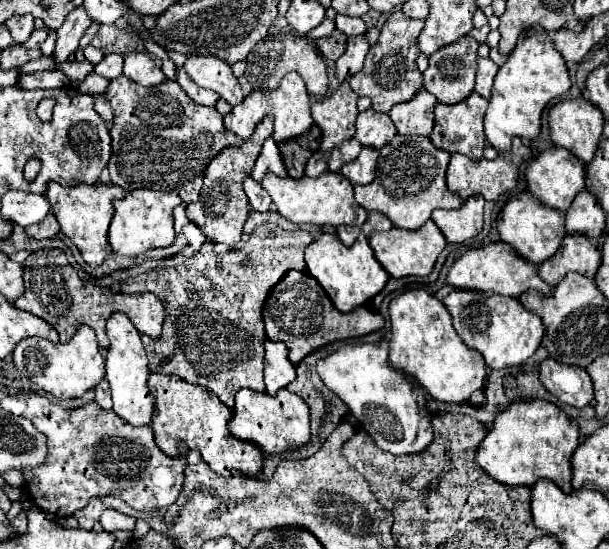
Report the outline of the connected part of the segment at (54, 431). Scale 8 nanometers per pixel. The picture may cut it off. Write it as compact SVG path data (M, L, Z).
M31 395L23 417L47 439L47 459L39 469L23 473L27 487L25 495L39 509L71 517L83 509L89 499L113 495L129 503L137 511L153 511L173 505L183 489L183 471L187 467L187 447L181 443L181 457L167 457L153 441L151 427L131 427L113 411L103 411L95 401L65 411L53 405L47 397Z

